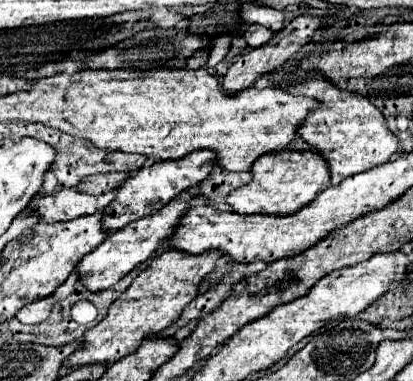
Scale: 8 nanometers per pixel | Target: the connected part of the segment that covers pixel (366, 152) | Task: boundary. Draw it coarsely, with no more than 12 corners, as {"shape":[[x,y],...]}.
{"shape":[[325,77],[291,85],[321,101],[299,135],[325,155],[333,185],[397,155],[367,97]]}

